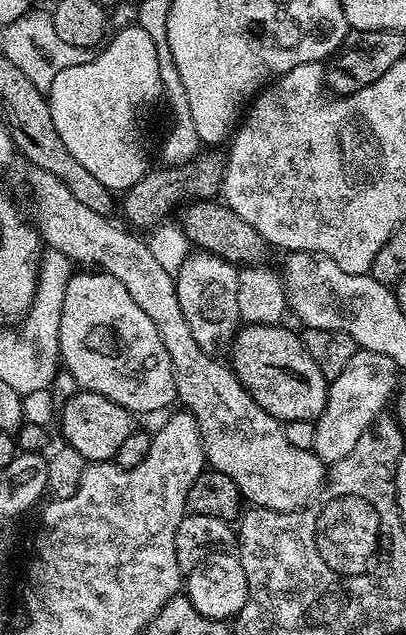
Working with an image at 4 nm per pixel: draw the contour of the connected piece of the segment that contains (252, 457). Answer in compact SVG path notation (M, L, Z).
M40 168L34 169L31 172L31 212L33 223L39 230L39 239L48 249L60 251L61 254L68 257L72 262L78 262L83 266L94 266L96 269L109 273L113 278L117 278L117 282L121 282L121 286L125 286L125 290L129 290L129 295L133 298L133 302L137 302L137 306L141 306L141 310L145 310L145 314L149 314L149 318L153 318L153 326L157 326L157 334L161 334L161 342L165 342L165 350L169 350L169 358L171 359L171 369L173 370L173 378L175 379L175 394L178 403L182 405L186 411L193 414L193 418L199 423L199 433L201 434L201 442L203 443L203 455L206 463L212 469L221 474L229 474L229 478L233 478L233 482L237 482L237 490L240 497L248 505L256 508L268 508L269 510L277 510L278 512L296 512L299 508L306 508L320 495L321 489L325 484L325 465L318 456L311 450L297 450L297 446L292 446L289 443L289 438L285 438L283 433L283 424L278 420L274 420L268 412L261 410L261 406L257 406L257 402L253 402L253 398L243 388L243 383L236 378L235 373L231 371L226 363L223 364L212 353L203 352L201 346L197 346L196 339L193 338L192 331L189 330L189 322L185 322L185 314L181 314L181 302L177 302L177 294L175 293L175 277L172 273L161 266L157 259L153 256L153 251L150 249L146 239L138 240L134 236L134 231L126 232L119 225L114 224L114 219L111 216L102 216L97 214L97 210L89 210L89 206L81 206L81 202L77 202L77 198L69 191L69 186L65 186L65 182L61 182L61 178L53 178L53 174L49 174Z

